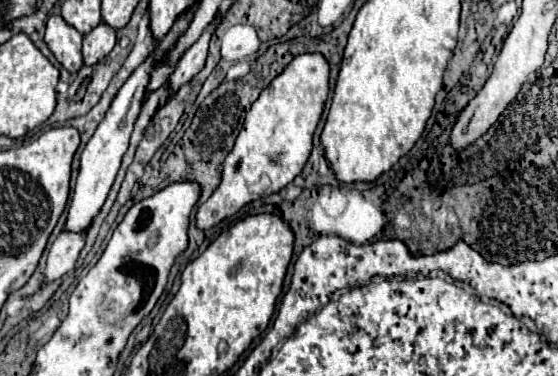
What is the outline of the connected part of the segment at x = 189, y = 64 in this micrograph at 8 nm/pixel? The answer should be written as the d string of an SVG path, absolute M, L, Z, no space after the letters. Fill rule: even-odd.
M213 22L211 26L205 28L205 32L201 34L201 38L181 56L181 60L177 62L175 72L171 74L169 86L167 86L167 94L169 98L175 96L175 92L185 86L187 82L191 82L191 78L205 66L205 58L207 58L207 46L209 46L209 38L215 32L217 22Z

